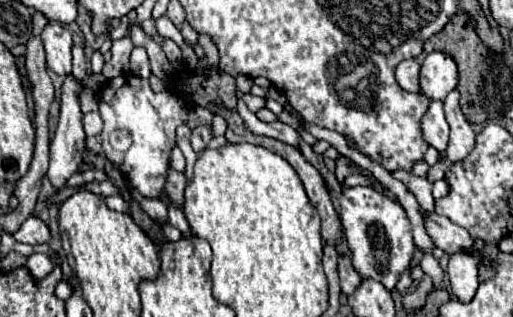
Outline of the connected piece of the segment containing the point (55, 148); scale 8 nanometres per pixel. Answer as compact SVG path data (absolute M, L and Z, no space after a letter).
M72 74L66 76L62 88L60 88L60 120L58 120L58 128L56 128L56 134L54 134L54 140L50 144L50 168L48 168L48 178L52 182L52 186L56 190L60 190L66 180L78 170L78 166L82 164L82 154L84 154L84 140L86 140L86 134L84 134L84 128L82 128L82 112L80 112L80 104L78 104L78 84L74 80Z

